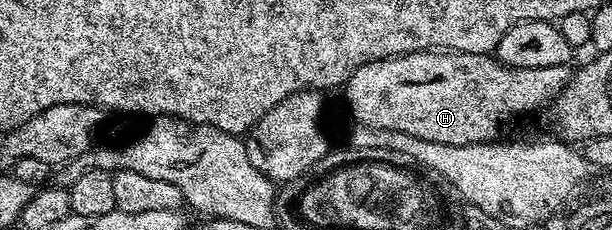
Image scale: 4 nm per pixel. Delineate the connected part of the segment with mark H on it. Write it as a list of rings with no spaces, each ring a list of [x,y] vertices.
[[[431,49],[428,51],[413,51],[407,55],[393,55],[387,59],[377,59],[371,63],[360,65],[356,73],[346,80],[344,92],[346,91],[346,103],[350,106],[350,111],[354,114],[354,123],[363,127],[375,127],[376,129],[388,129],[389,131],[399,131],[408,133],[412,137],[420,137],[424,141],[440,141],[440,145],[472,145],[473,143],[489,143],[495,138],[494,130],[501,125],[505,119],[510,119],[513,115],[526,115],[529,111],[538,111],[547,106],[554,96],[570,82],[572,78],[571,68],[567,65],[544,65],[544,69],[520,69],[519,67],[509,67],[504,65],[493,54],[481,55],[480,53],[464,53],[463,51],[443,51],[441,49]]]

